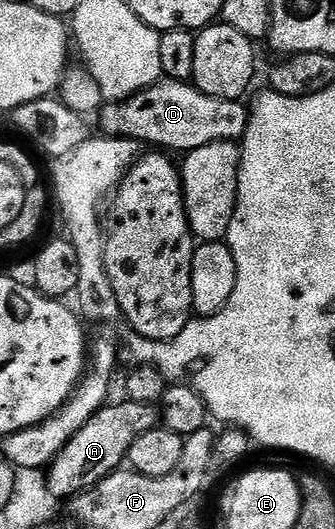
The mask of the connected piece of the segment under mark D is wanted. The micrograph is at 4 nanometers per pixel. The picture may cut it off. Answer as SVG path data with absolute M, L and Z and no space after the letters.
M160 79L156 85L133 95L128 101L104 104L97 118L104 129L102 132L108 138L127 138L159 151L176 149L179 155L186 155L192 149L200 149L209 143L238 142L242 139L249 116L248 106L243 104L242 100L217 99L213 95L205 95L186 81Z

